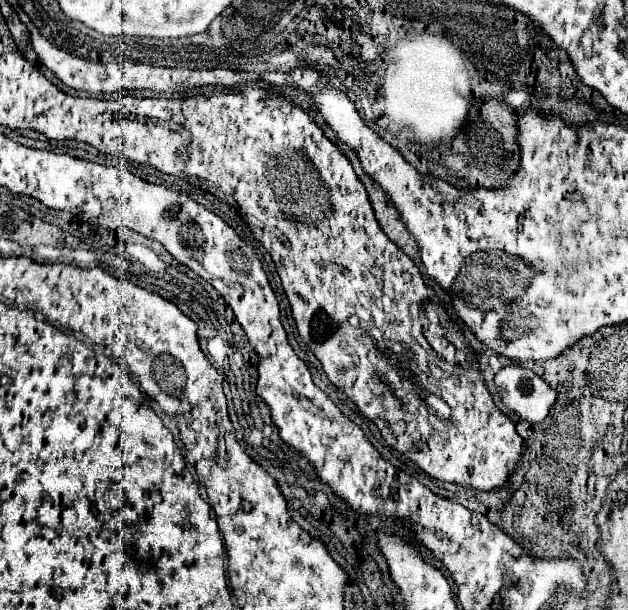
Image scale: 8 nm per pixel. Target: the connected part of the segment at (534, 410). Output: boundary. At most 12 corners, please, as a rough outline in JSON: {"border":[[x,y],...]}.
{"border":[[527,368],[495,374],[503,404],[543,422],[557,394]]}

